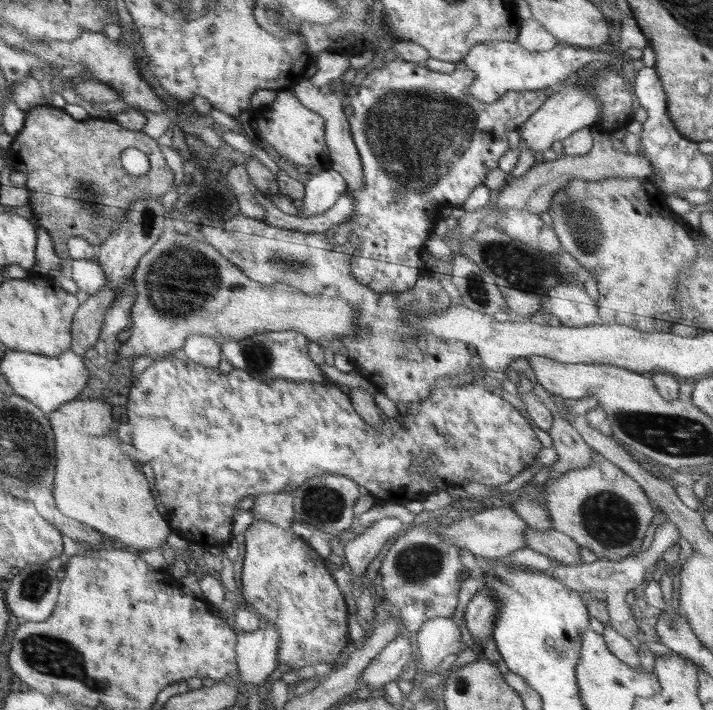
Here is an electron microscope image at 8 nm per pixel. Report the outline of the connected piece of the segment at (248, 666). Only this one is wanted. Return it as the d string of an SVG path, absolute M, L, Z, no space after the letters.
M262 624L254 632L241 632L235 645L237 670L241 680L248 684L262 685L277 668L278 629L273 624Z

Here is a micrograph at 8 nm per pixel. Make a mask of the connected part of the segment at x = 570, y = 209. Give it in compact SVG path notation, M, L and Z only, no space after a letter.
M621 176L594 181L571 178L565 188L553 192L547 213L551 216L551 227L558 235L561 248L596 276L600 296L597 321L630 326L644 332L666 333L671 332L674 323L682 322L674 280L697 257L696 233L683 220L678 221L678 214L672 216L672 212L666 212L666 194L646 180Z

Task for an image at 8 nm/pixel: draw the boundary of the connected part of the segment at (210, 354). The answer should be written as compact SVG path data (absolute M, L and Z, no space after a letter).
M191 334L183 344L182 355L201 366L218 369L220 363L220 344L209 336Z

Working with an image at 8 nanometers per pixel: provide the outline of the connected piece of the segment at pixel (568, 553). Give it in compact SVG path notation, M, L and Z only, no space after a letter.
M527 525L525 532L527 546L550 556L566 566L578 566L584 564L580 557L580 547L570 536L558 532L553 527L547 530L536 530Z

